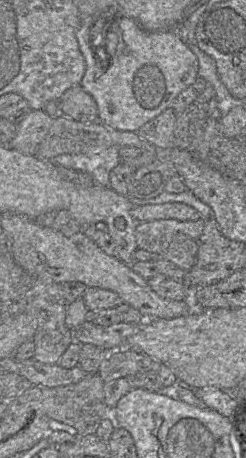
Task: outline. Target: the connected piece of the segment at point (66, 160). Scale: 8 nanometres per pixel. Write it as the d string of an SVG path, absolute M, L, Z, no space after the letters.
M110 146L101 152L61 154L49 160L56 166L78 170L92 176L95 184L109 187L110 173L120 162L119 146Z

